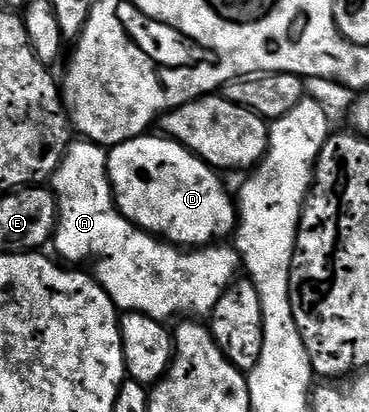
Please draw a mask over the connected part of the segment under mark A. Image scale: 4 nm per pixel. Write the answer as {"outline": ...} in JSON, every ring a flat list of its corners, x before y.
{"outline":[[88,138,70,143,60,166,51,177,51,191,57,198,57,230,51,241,52,247,57,247,56,255,62,261,70,260,65,262,73,266,89,266,85,264,93,260,92,275,122,313,142,312,147,318,162,322,169,322,173,315,181,316,177,318,212,317,219,298,223,298,225,291,234,284,242,271,241,256,236,247,229,245,228,248,228,243,214,242,204,248,186,250,132,224,118,210,117,199,113,197,108,151]]}

